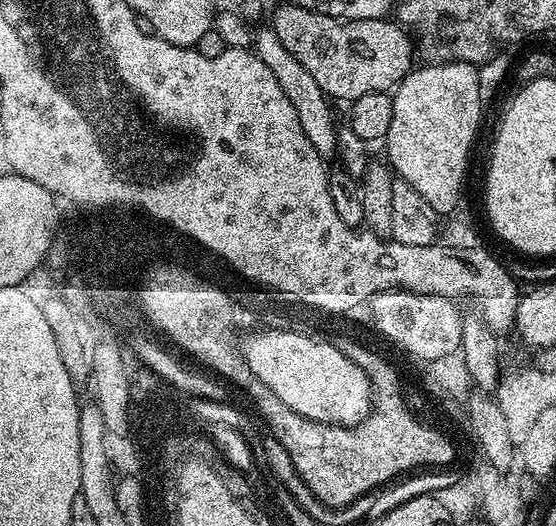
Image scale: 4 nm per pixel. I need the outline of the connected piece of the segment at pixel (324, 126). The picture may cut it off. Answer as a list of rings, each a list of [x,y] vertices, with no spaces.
[[[266,27],[256,31],[253,36],[252,47],[262,63],[267,64],[268,69],[276,77],[276,81],[283,88],[284,95],[288,96],[288,101],[296,110],[299,116],[300,127],[304,130],[304,135],[311,140],[318,154],[323,157],[333,156],[337,150],[337,122],[334,123],[334,117],[330,109],[331,102],[316,79],[305,70],[302,63],[293,58],[292,53],[281,43],[280,37],[276,35],[272,27]]]

